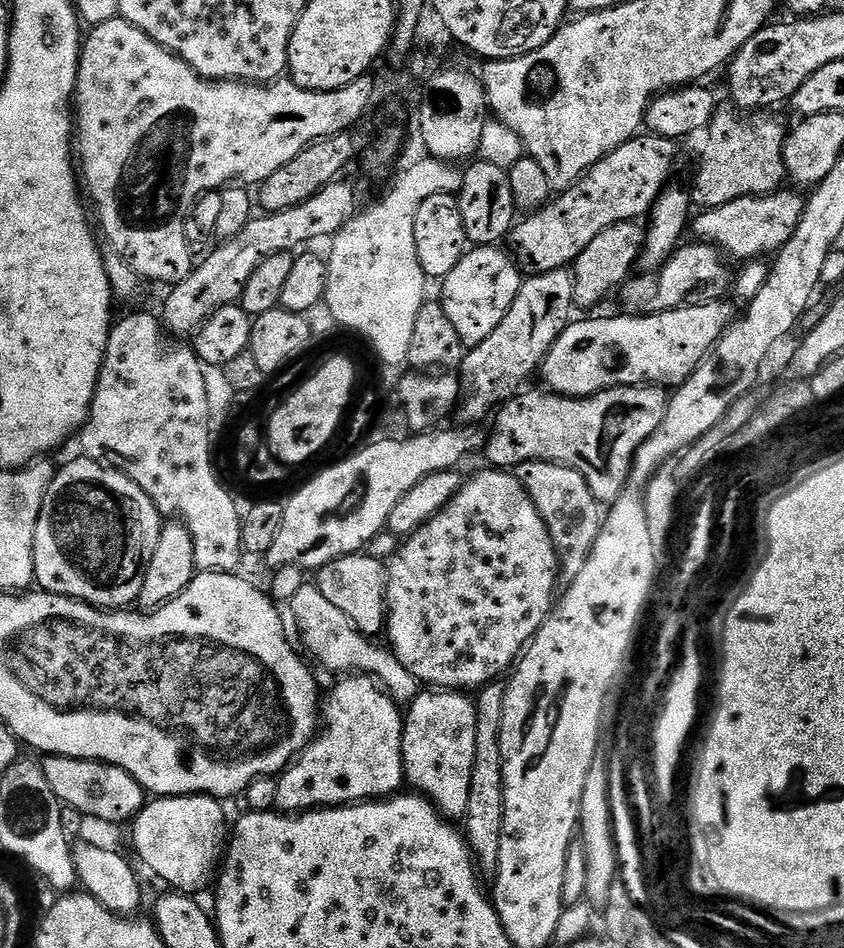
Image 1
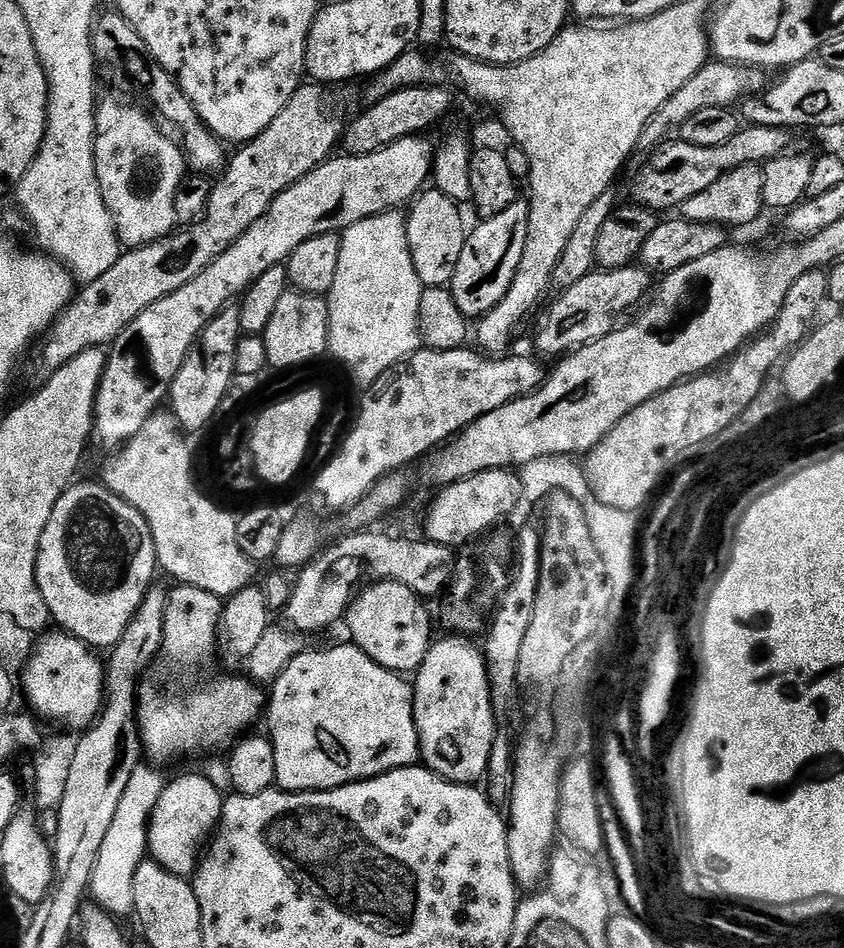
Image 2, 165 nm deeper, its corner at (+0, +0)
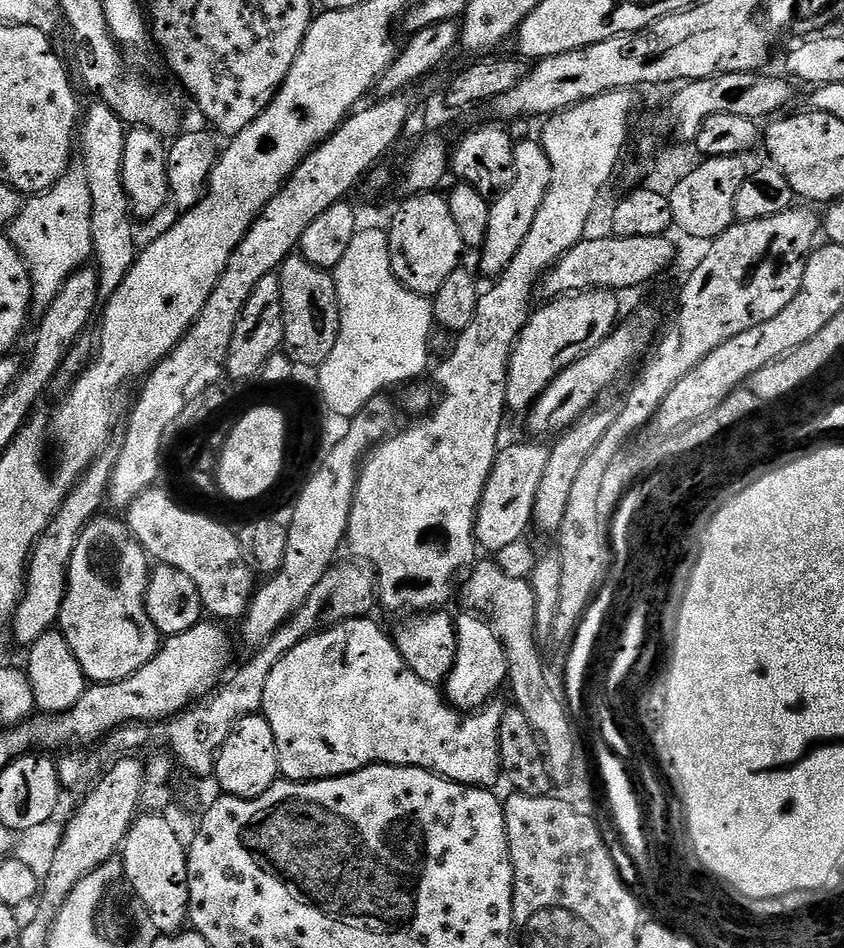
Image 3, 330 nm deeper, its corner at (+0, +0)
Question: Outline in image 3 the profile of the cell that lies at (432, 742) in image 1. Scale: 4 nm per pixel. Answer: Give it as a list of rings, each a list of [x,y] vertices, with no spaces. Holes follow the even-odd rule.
[[[480,614],[457,615],[456,661],[446,681],[446,699],[451,707],[468,714],[479,710],[493,699],[492,696],[508,679],[508,655],[491,624]]]

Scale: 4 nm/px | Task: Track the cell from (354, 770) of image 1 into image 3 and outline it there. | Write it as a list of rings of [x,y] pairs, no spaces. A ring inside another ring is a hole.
[[[372,618],[359,620],[343,620],[341,624],[333,624],[325,627],[314,636],[307,636],[274,670],[270,670],[270,678],[266,682],[266,694],[264,695],[264,707],[262,714],[270,722],[270,730],[274,730],[274,742],[278,746],[278,762],[280,763],[280,776],[285,780],[307,782],[310,780],[330,780],[334,776],[348,776],[363,768],[369,768],[371,764],[394,764],[402,768],[421,768],[427,772],[433,772],[436,776],[445,776],[459,784],[473,786],[492,786],[497,779],[501,779],[500,755],[498,754],[498,730],[502,722],[502,714],[505,705],[503,703],[489,702],[483,708],[473,711],[471,714],[461,715],[457,709],[451,707],[445,693],[437,685],[422,682],[414,670],[402,658],[402,654],[396,648],[396,641],[388,636],[372,621]]]

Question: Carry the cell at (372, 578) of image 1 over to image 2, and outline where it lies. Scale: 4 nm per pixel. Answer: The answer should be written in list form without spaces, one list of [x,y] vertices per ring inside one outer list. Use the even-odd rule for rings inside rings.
[[[393,580],[369,584],[346,613],[351,643],[386,670],[415,674],[423,666],[426,654],[434,643],[432,616],[424,604],[427,603],[410,590],[410,586],[402,586]]]

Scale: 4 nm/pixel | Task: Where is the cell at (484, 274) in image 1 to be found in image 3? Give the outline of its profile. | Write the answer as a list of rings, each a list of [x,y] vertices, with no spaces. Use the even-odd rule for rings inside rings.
[[[539,139],[515,141],[514,178],[508,189],[491,201],[486,242],[478,252],[480,268],[486,275],[499,277],[510,266],[514,254],[518,254],[518,246],[522,246],[526,234],[530,234],[530,226],[534,226],[534,217],[538,215],[538,206],[542,206],[542,198],[546,198],[546,190],[550,190],[551,173],[550,158],[546,158],[546,150]]]

